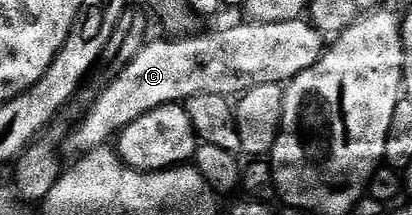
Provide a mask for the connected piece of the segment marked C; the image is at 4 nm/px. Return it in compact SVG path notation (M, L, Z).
M303 19L277 24L258 24L243 22L228 28L225 32L212 32L209 36L192 36L189 38L164 38L168 40L149 39L143 50L117 73L108 89L101 94L96 106L87 114L86 120L77 128L76 134L71 135L72 148L76 154L93 152L96 148L105 147L108 139L115 137L130 122L142 118L142 114L150 114L150 110L158 110L163 104L180 104L194 98L194 94L218 94L229 98L239 97L250 88L263 84L287 85L298 74L310 70L317 64L326 51L325 37Z

